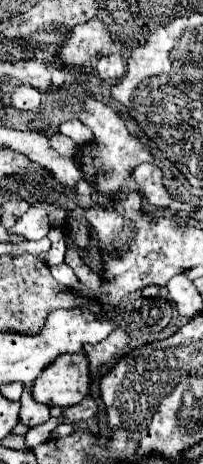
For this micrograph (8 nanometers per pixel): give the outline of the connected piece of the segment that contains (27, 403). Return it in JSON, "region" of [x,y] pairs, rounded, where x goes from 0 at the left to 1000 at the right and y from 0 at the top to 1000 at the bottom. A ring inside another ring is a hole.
{"region":[[[128,838],[99,856],[99,916],[138,916],[138,920],[177,920],[197,912],[236,907],[236,877],[207,877],[197,869],[167,869],[148,838]]]}

